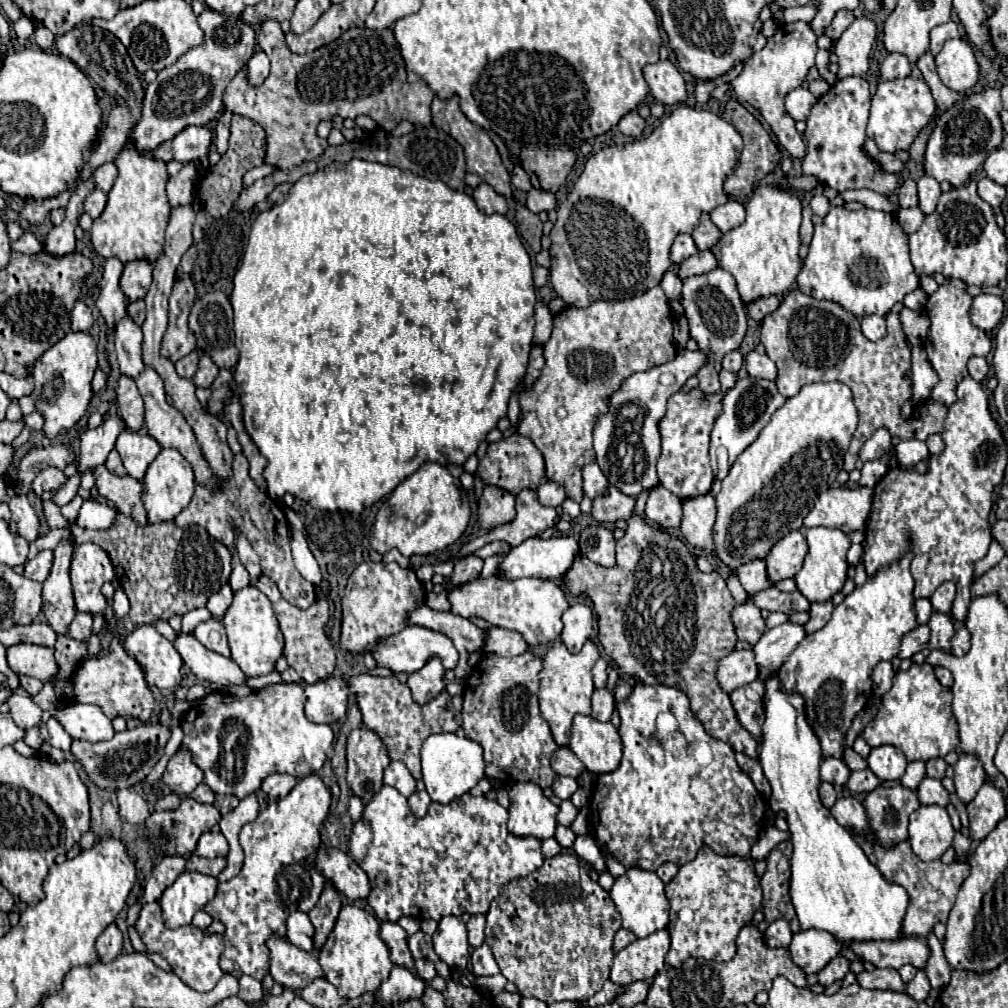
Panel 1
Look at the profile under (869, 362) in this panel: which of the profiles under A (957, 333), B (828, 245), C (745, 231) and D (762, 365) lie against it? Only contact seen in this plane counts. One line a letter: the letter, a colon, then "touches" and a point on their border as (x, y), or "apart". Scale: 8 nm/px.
A: touches (938, 404)
B: touches (828, 300)
C: touches (788, 291)
D: touches (775, 364)

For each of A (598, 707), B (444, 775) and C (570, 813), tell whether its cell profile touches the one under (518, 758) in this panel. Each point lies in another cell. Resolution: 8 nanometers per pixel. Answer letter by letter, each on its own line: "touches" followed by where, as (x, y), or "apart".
A: apart
B: touches (481, 749)
C: apart

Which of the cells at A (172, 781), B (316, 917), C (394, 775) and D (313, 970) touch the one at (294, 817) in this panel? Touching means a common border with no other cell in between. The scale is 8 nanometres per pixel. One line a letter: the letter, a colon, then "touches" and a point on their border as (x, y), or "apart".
A: apart
B: touches (318, 899)
C: apart
D: touches (268, 949)

